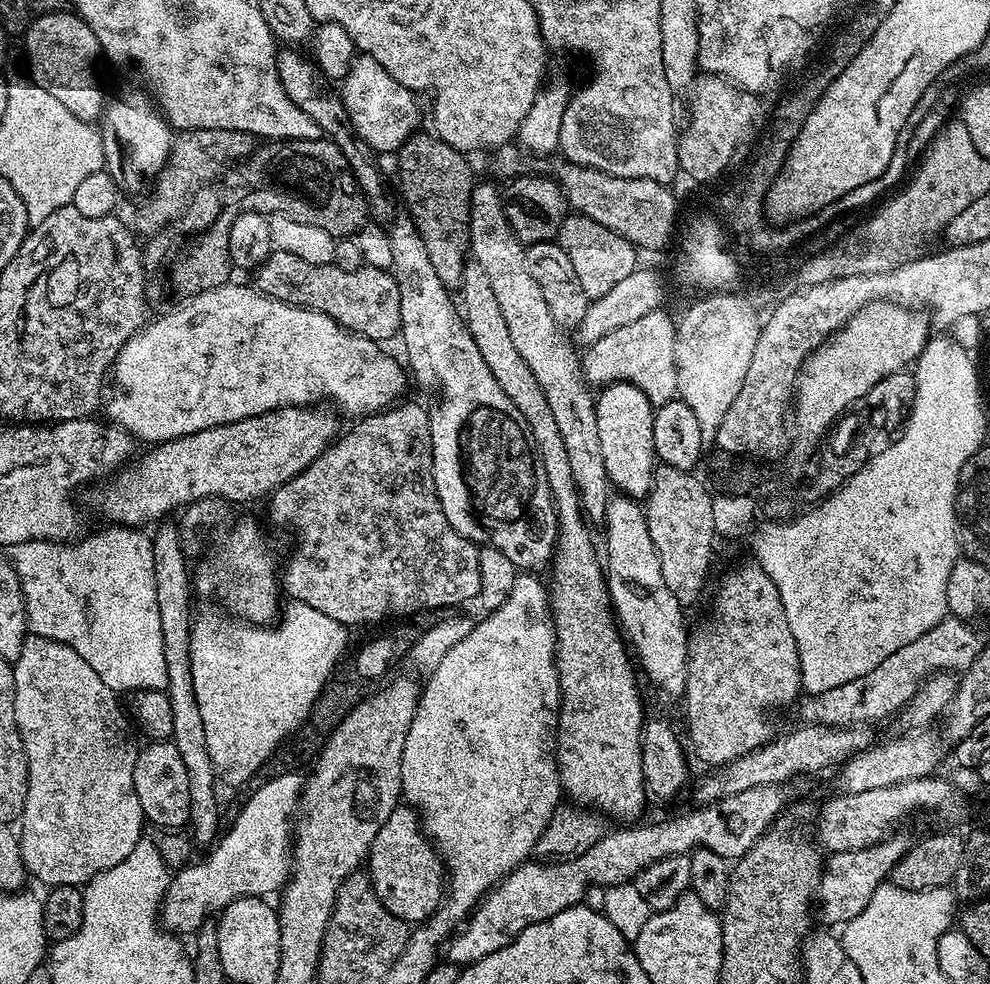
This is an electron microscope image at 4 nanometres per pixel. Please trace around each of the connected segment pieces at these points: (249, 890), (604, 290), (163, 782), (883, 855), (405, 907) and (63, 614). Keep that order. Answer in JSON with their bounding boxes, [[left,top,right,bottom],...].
[[162,770,305,934],[558,214,638,301],[134,742,191,829],[815,834,910,924],[366,806,446,926],[7,526,167,694]]

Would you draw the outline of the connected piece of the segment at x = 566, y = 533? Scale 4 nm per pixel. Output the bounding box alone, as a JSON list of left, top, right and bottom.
[458,259,650,822]

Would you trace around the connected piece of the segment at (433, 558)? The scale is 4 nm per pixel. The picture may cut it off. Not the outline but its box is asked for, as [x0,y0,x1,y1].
[268,403,480,626]

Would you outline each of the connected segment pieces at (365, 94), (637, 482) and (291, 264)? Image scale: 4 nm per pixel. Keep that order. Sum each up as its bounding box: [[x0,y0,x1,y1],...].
[[342,54,421,154],[595,384,658,498],[254,250,402,342]]

